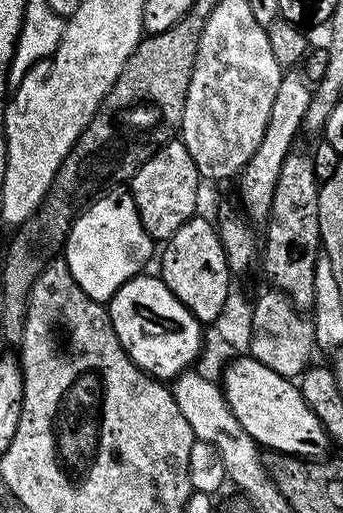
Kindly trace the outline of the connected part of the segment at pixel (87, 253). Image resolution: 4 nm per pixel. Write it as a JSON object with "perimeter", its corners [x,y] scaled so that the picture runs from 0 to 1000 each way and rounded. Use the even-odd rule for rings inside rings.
{"perimeter":[[[373,368],[341,370],[265,396],[227,425],[222,419],[210,427],[184,474],[187,517],[259,581],[306,593],[373,542],[414,532],[420,519],[411,517],[431,507],[443,476],[440,458],[411,435],[385,376]]]}

